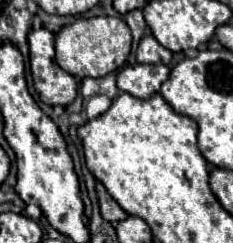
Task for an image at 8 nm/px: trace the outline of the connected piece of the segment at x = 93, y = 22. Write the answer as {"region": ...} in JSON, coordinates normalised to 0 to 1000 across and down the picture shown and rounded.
{"region":[[[373,70],[330,78],[305,103],[279,103],[253,136],[236,136],[236,251],[253,276],[313,317],[442,317],[459,300],[502,292],[562,202],[562,128],[519,70]]]}

